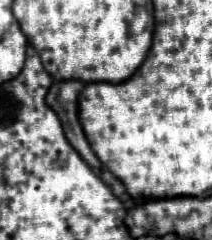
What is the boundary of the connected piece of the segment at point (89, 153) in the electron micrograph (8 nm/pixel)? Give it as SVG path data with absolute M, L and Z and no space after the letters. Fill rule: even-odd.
M65 80L65 82L53 82L49 88L49 94L45 98L47 106L53 108L57 112L57 116L61 118L63 130L67 140L71 142L71 146L81 154L81 158L91 166L91 168L99 168L99 160L95 156L95 152L91 150L89 142L85 140L83 128L79 124L77 118L77 98L79 92L83 90L83 82L81 80Z

